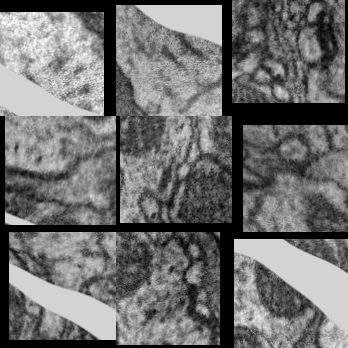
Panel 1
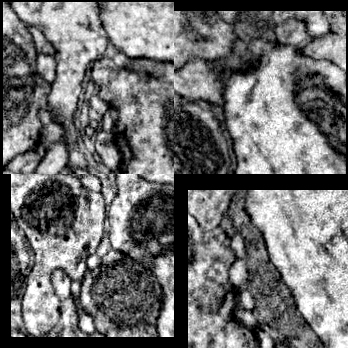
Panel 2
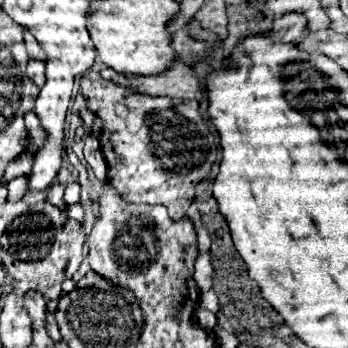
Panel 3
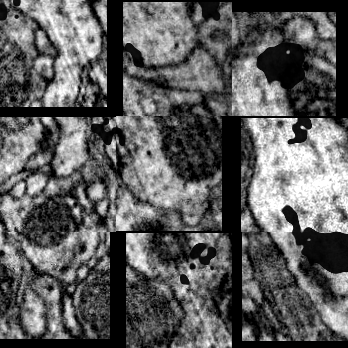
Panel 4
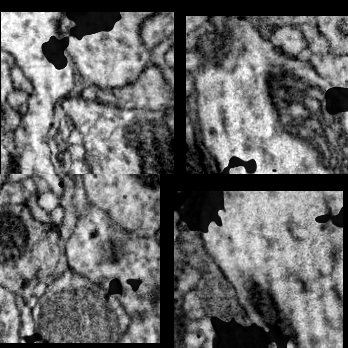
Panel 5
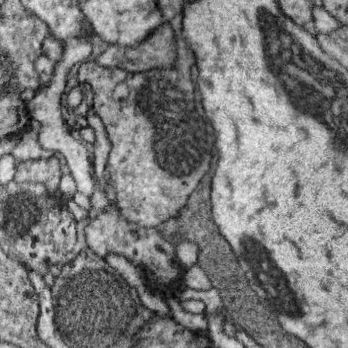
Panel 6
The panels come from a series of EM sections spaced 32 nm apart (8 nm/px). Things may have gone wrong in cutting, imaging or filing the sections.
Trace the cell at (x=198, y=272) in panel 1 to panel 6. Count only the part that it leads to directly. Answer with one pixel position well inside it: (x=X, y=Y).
(x=196, y=278)

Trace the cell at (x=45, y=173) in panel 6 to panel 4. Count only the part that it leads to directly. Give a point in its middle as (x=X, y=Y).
(x=55, y=187)

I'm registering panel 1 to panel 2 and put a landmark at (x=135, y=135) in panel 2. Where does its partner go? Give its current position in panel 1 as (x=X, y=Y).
(x=340, y=26)

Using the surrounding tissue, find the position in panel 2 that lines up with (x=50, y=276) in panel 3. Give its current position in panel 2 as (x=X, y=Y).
(x=73, y=250)

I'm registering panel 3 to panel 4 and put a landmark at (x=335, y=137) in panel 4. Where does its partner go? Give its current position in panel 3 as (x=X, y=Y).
(x=306, y=135)

